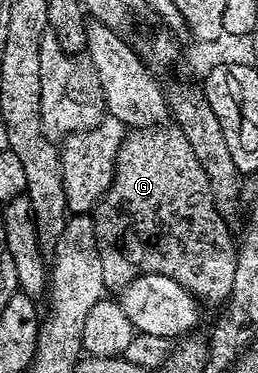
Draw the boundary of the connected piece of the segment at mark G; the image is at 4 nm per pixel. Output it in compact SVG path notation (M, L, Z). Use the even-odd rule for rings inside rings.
M159 127L149 128L142 131L132 132L124 136L123 146L119 149L119 154L115 160L115 178L111 180L109 191L100 199L99 204L93 210L93 220L95 223L95 234L97 235L97 247L101 255L101 275L103 284L108 290L122 290L124 285L129 284L133 279L137 279L146 273L153 275L169 275L169 279L177 279L181 287L185 287L200 302L223 301L226 302L233 291L233 271L237 271L237 241L231 233L232 226L224 221L223 216L217 211L213 191L209 187L209 175L205 175L205 167L201 165L201 159L193 153L193 147L190 146L189 139L185 137L182 129L178 127Z

